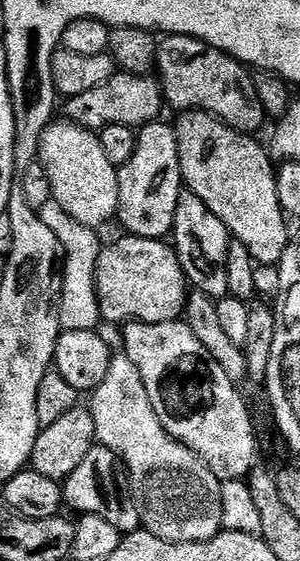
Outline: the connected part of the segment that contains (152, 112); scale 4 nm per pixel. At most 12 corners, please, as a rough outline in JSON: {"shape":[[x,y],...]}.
{"shape":[[115,73],[65,99],[64,118],[100,133],[162,118],[156,78]]}

